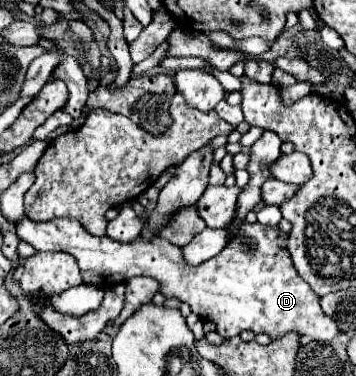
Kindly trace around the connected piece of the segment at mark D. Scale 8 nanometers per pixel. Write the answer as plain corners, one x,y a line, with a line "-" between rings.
69,217
51,223
31,219
19,221
17,235
37,251
71,253
81,267
83,283
95,287
109,287
125,283
137,275
149,275
161,283
161,293
189,303
193,313
213,321
217,333
225,339
239,335
243,329
249,329
255,335
267,333
271,339
295,331
315,341
331,341
339,333
335,321
323,313
319,295
309,289
309,283
303,281
293,267
293,259
287,251
287,233
279,227
267,227
261,223
251,225
245,221
231,237
229,245
217,257
201,265
189,265
183,259
181,247
163,237
137,237
131,243
121,243
111,237
95,237
87,233
79,221

